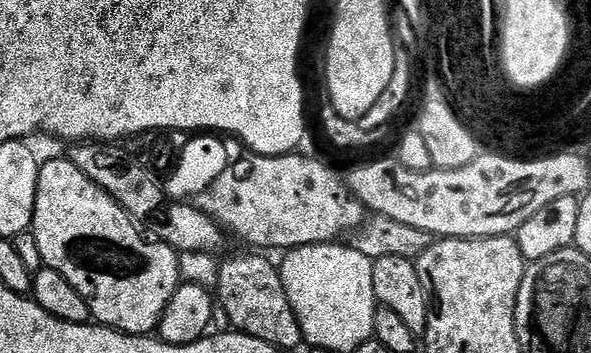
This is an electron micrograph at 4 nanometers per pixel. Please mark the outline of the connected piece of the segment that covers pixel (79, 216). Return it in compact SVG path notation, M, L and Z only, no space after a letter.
M68 159L46 160L39 171L31 232L35 239L83 239L81 255L89 255L91 267L109 269L109 279L127 281L127 334L152 334L167 303L171 303L171 295L182 284L177 250L150 240L107 191L87 179Z

